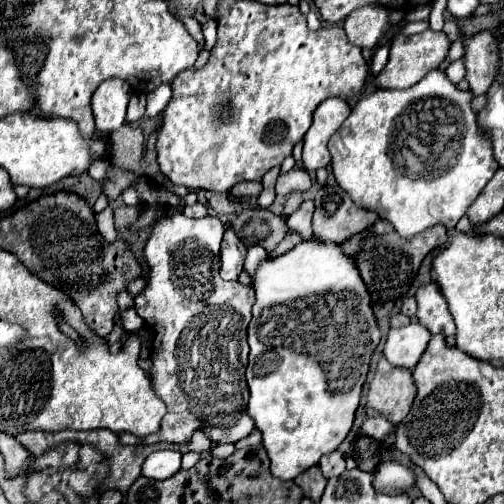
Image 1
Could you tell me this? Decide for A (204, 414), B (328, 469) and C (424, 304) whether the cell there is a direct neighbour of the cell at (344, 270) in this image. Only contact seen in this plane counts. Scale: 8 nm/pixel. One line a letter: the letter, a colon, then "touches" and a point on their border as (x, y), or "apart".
A: touches (247, 358)
B: touches (326, 453)
C: apart

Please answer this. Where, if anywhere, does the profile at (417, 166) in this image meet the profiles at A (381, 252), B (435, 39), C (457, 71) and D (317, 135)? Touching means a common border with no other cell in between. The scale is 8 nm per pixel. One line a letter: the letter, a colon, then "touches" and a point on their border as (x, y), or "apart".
A: touches (416, 234)
B: touches (407, 87)
C: touches (448, 78)
D: touches (334, 133)

